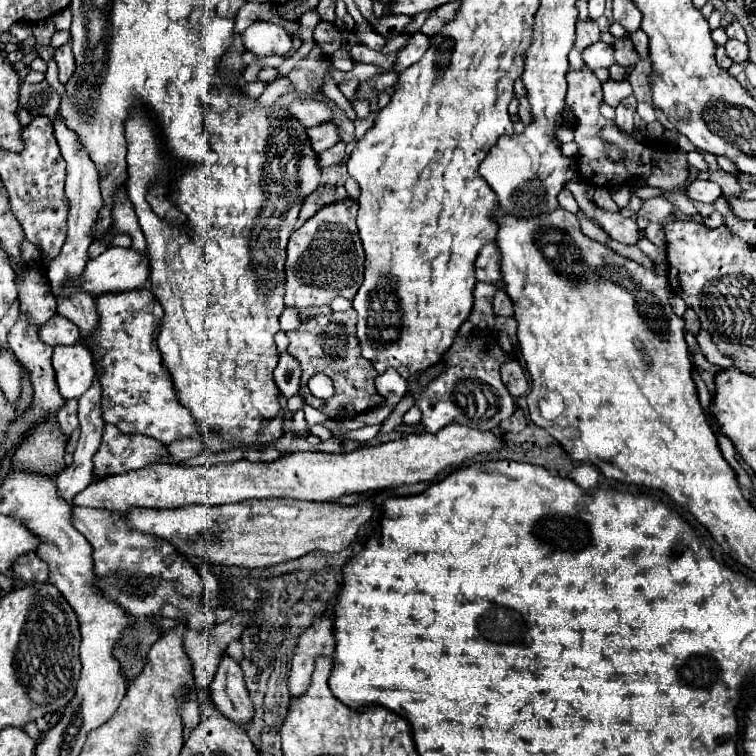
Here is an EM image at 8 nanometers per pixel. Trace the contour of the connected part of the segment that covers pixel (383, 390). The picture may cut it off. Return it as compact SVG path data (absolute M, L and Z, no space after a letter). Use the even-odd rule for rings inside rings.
M387 368L383 374L375 378L375 388L379 394L383 394L387 400L381 404L397 404L407 394L407 382L401 378L401 374L393 368Z

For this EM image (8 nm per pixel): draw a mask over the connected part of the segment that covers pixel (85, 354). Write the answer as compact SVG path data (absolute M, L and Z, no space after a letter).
M79 342L71 346L55 346L53 368L59 392L65 400L83 396L95 378L93 354Z

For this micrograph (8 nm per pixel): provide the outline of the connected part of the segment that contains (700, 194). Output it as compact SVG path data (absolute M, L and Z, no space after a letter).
M691 180L687 184L687 196L691 200L701 200L701 202L715 202L721 194L721 186L711 182L711 180Z

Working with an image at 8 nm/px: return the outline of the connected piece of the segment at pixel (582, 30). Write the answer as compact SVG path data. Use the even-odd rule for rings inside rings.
M593 20L579 22L577 24L577 34L575 34L575 50L583 52L591 44L595 44L599 38L601 38L601 32L599 32L599 28Z

